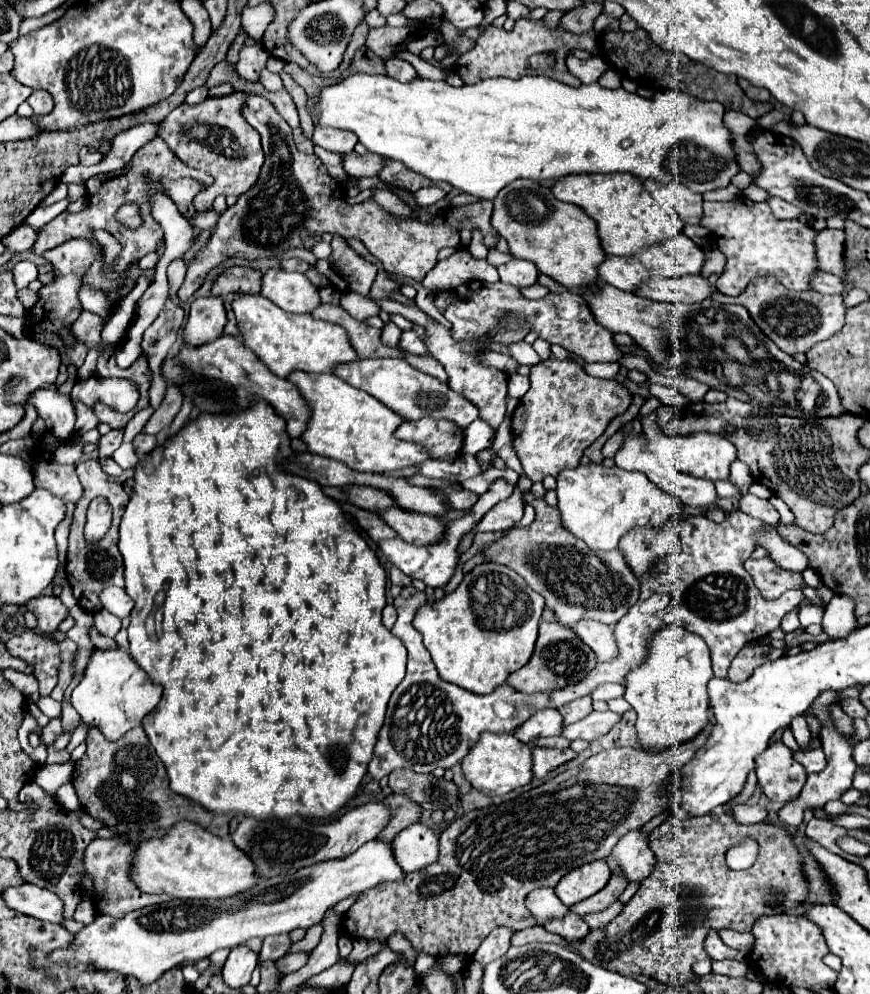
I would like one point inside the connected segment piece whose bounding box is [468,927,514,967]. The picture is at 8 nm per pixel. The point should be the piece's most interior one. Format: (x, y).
(498, 941)

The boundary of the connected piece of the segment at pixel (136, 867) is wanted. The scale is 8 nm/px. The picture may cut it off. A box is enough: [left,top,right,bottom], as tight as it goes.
[132,821,260,899]

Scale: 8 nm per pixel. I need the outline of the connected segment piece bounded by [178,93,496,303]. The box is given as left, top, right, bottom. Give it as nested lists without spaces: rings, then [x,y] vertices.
[[[244,93],[246,103],[242,109],[244,119],[260,133],[266,161],[260,171],[256,185],[238,197],[234,207],[228,207],[214,227],[210,243],[194,257],[188,265],[186,279],[178,289],[180,303],[186,303],[192,293],[200,287],[206,273],[226,257],[238,255],[246,259],[278,257],[290,247],[310,249],[322,233],[340,233],[344,237],[358,237],[368,253],[376,257],[386,273],[402,275],[420,283],[438,261],[438,251],[445,247],[467,249],[472,229],[478,227],[484,235],[488,249],[496,245],[496,231],[490,223],[492,201],[478,201],[472,205],[452,207],[437,215],[434,223],[422,221],[394,221],[380,205],[372,199],[358,205],[348,205],[340,185],[326,173],[326,167],[316,155],[304,155],[292,141],[292,129],[276,107],[258,93]]]

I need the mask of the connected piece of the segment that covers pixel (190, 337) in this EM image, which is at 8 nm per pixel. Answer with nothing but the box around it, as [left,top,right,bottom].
[184,297,226,345]

